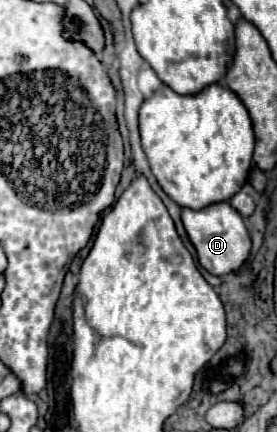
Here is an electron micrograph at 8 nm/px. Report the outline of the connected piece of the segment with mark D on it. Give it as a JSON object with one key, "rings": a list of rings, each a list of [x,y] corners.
{"rings":[[[228,202],[212,204],[204,210],[190,210],[182,208],[182,222],[186,228],[186,234],[190,242],[196,248],[196,256],[202,268],[206,268],[214,276],[224,276],[230,272],[236,272],[250,254],[250,236],[244,226],[244,218],[232,210]]]}

